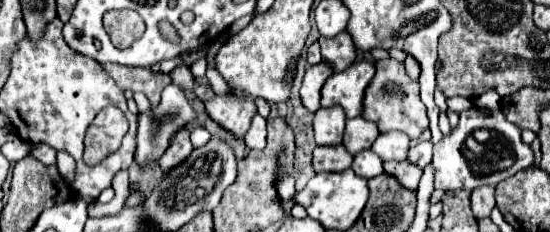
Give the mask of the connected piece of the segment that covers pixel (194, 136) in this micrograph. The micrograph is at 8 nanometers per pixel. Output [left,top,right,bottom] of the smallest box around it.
[191,127,211,147]

